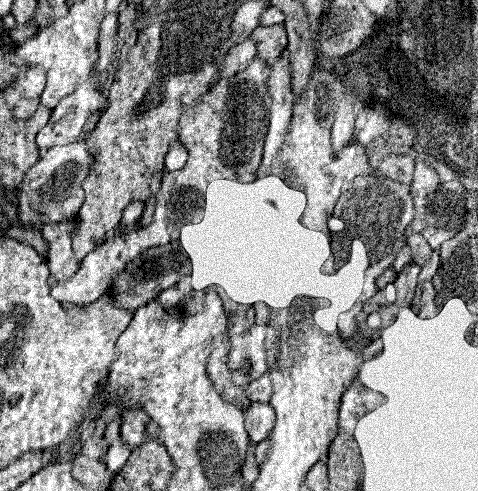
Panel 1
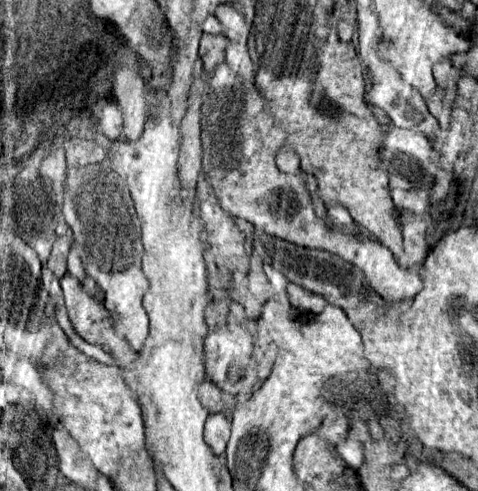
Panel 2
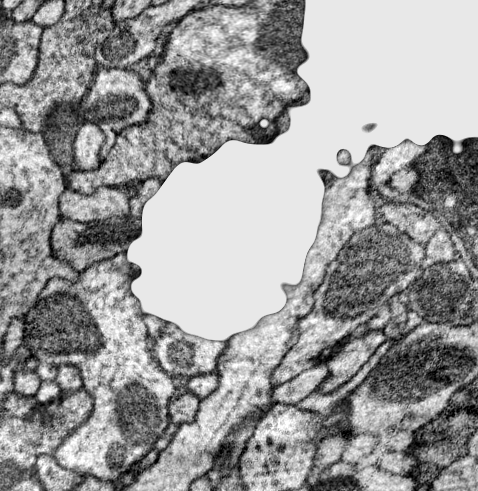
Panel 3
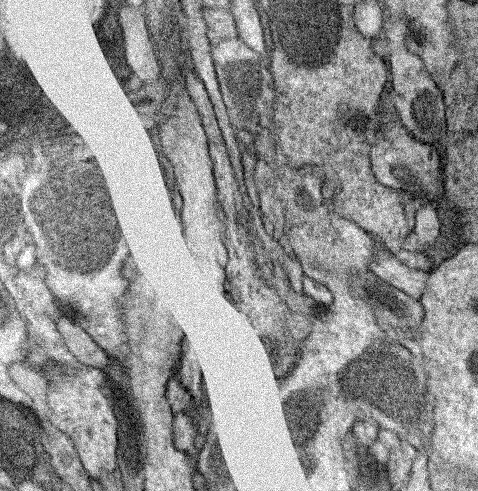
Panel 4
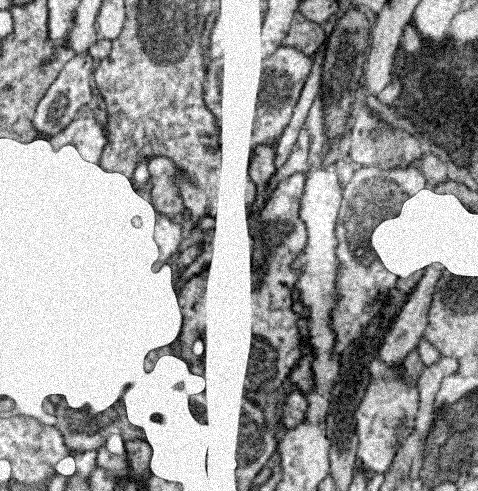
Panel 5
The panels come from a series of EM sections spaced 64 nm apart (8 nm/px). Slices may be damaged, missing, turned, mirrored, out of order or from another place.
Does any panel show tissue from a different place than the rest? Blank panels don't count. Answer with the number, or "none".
none

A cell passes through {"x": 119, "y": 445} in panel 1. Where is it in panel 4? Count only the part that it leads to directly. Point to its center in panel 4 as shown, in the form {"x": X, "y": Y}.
{"x": 378, "y": 453}

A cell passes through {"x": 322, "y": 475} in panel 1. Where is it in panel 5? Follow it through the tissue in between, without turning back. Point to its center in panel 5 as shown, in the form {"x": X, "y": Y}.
{"x": 327, "y": 489}

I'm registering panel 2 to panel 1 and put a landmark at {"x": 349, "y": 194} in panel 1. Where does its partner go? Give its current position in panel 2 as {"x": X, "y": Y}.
{"x": 121, "y": 191}

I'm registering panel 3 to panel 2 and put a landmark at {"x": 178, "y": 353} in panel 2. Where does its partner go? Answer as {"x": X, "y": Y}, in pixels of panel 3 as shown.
{"x": 246, "y": 368}

